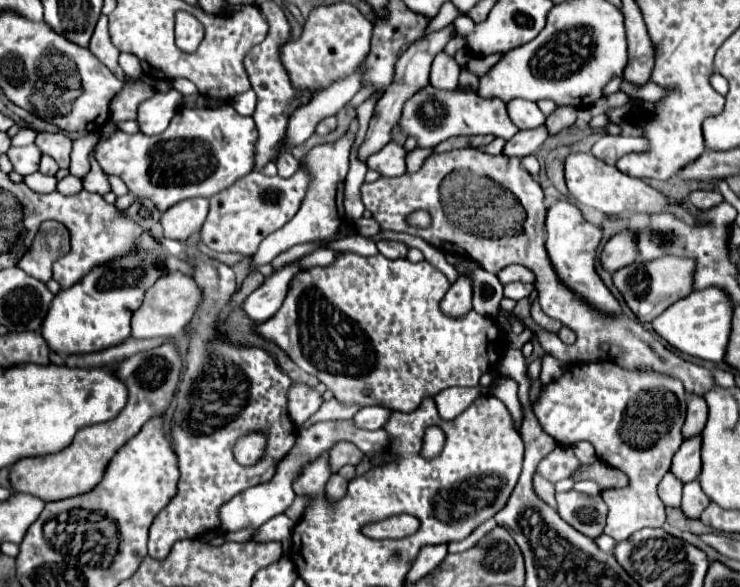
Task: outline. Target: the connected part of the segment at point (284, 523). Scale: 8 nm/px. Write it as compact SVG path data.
M279 514L266 522L258 529L258 543L266 541L284 541L292 535L294 521L289 519L285 514Z

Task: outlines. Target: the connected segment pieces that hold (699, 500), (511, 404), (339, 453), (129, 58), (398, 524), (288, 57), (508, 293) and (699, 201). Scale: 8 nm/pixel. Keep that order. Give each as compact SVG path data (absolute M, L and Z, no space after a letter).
M692 481L688 485L684 485L684 497L682 497L682 511L686 517L690 519L698 519L700 513L706 509L710 501L706 499L704 491L700 489L698 481Z
M500 377L498 381L502 381L502 383L498 383L498 387L496 387L496 391L492 391L492 395L496 395L500 401L506 403L506 407L508 407L512 419L514 419L514 427L520 429L524 415L522 415L520 403L518 403L518 397L516 397L518 385L516 385L514 379L510 379L510 377Z
M338 441L330 449L330 469L336 473L342 465L358 465L362 461L364 453L350 441Z
M120 53L119 65L122 67L123 71L126 71L126 75L130 77L138 78L143 73L140 61L136 55Z
M398 515L398 517L390 517L390 519L384 519L384 521L378 521L370 527L366 527L364 535L376 537L376 539L406 537L406 535L414 533L416 529L418 529L418 519L414 519L410 515Z
M350 3L314 7L306 19L306 27L300 39L288 41L280 47L280 57L292 87L304 95L314 95L352 75L358 63L362 63L362 59L366 59L370 53L370 33L372 23Z
M508 283L504 287L504 297L510 297L510 299L522 299L522 297L528 297L530 291L534 289L534 285L530 283Z
M714 189L714 191L692 191L692 193L688 195L688 201L690 201L694 207L698 205L700 209L710 209L710 207L722 203L724 197L722 197L722 193L716 193L716 189Z

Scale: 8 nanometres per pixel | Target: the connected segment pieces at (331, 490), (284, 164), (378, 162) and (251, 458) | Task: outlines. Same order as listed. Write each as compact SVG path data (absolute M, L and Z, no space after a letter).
M338 473L330 477L330 483L326 485L326 493L330 495L330 499L340 499L344 493L346 493L346 479L340 477Z
M282 151L282 153L276 157L276 167L278 167L278 175L280 175L280 177L290 177L290 175L294 175L296 169L300 167L300 161L296 161L290 151Z
M388 143L380 151L376 151L368 157L366 167L378 171L382 177L400 177L406 173L404 157L406 157L404 147L400 147L396 143Z
M248 435L236 443L236 461L242 465L252 465L258 459L258 451L264 451L262 435Z

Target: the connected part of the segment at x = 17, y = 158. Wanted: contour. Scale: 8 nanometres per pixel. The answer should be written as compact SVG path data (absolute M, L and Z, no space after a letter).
M26 145L26 147L10 147L6 155L8 155L16 173L30 175L30 173L38 171L38 163L40 163L42 153L38 151L36 145Z

